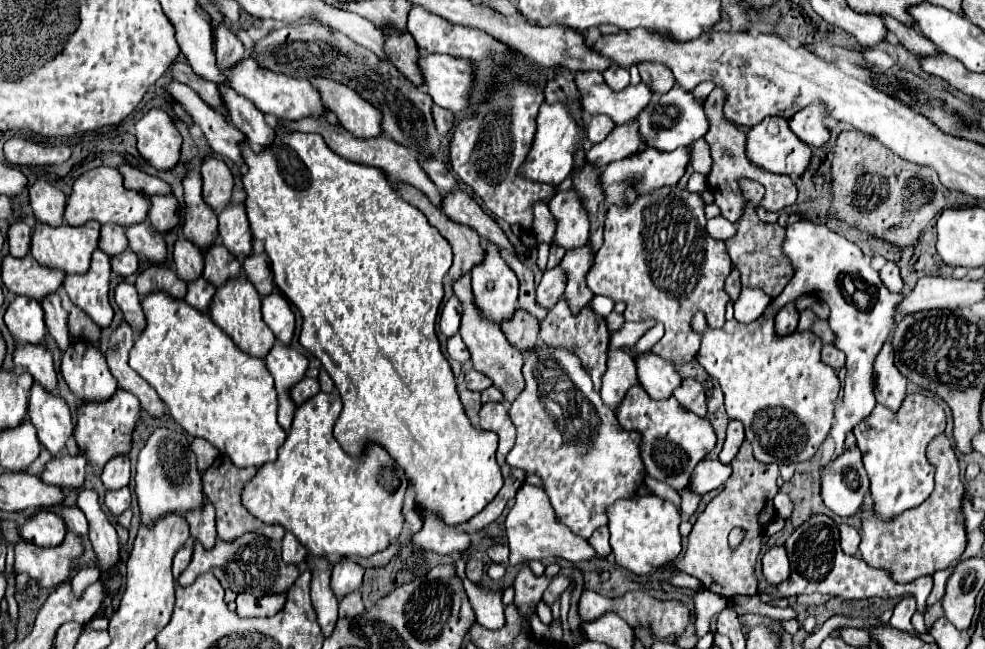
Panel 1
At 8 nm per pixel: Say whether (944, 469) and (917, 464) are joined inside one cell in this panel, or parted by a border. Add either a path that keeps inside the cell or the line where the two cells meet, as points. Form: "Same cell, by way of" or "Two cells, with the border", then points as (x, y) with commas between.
Two cells, with the border (898, 515), (911, 508), (920, 506), (933, 493), (935, 467), (928, 461), (926, 449), (929, 442), (935, 436), (944, 433)

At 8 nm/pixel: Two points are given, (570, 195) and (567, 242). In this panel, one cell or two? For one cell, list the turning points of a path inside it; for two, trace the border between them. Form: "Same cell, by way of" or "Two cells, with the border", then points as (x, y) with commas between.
Same cell, by way of (566, 219)

